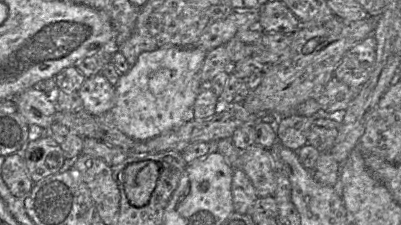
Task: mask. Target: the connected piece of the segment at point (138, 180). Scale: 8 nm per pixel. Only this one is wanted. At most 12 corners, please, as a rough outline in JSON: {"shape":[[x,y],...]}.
{"shape":[[155,161],[129,164],[125,194],[134,207],[145,206],[156,187]]}

